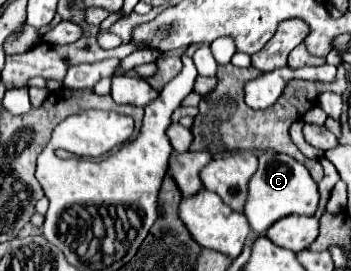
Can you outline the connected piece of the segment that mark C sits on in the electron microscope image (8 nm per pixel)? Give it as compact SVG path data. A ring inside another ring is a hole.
M264 151L258 155L258 169L254 177L250 177L248 185L248 197L246 205L242 209L244 217L248 219L248 225L254 233L266 231L274 221L298 213L298 215L314 215L318 207L318 187L316 181L310 177L308 169L298 163L296 159L276 153L276 151Z

